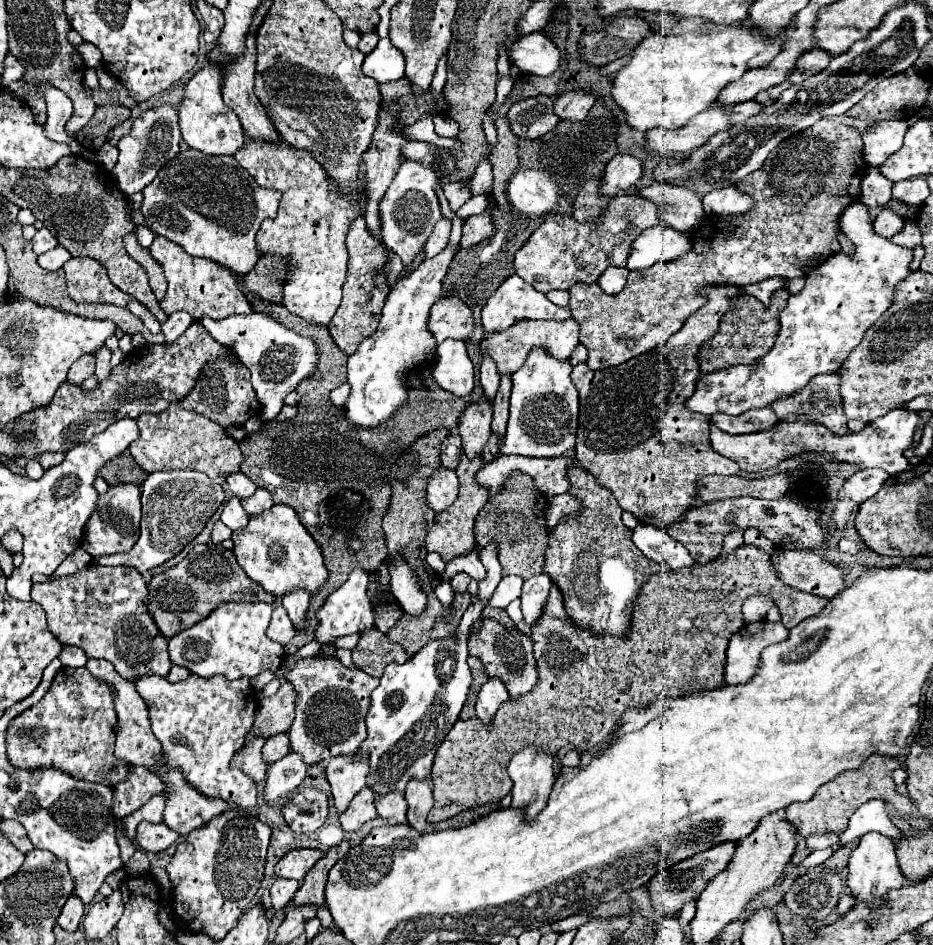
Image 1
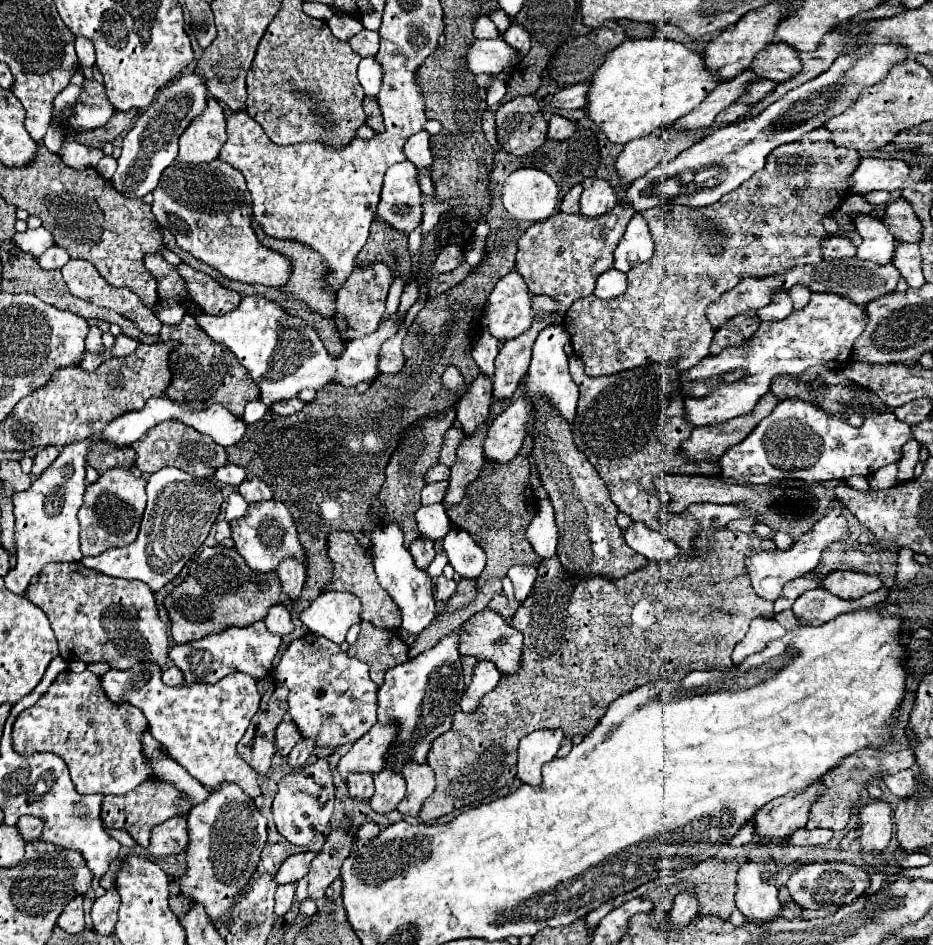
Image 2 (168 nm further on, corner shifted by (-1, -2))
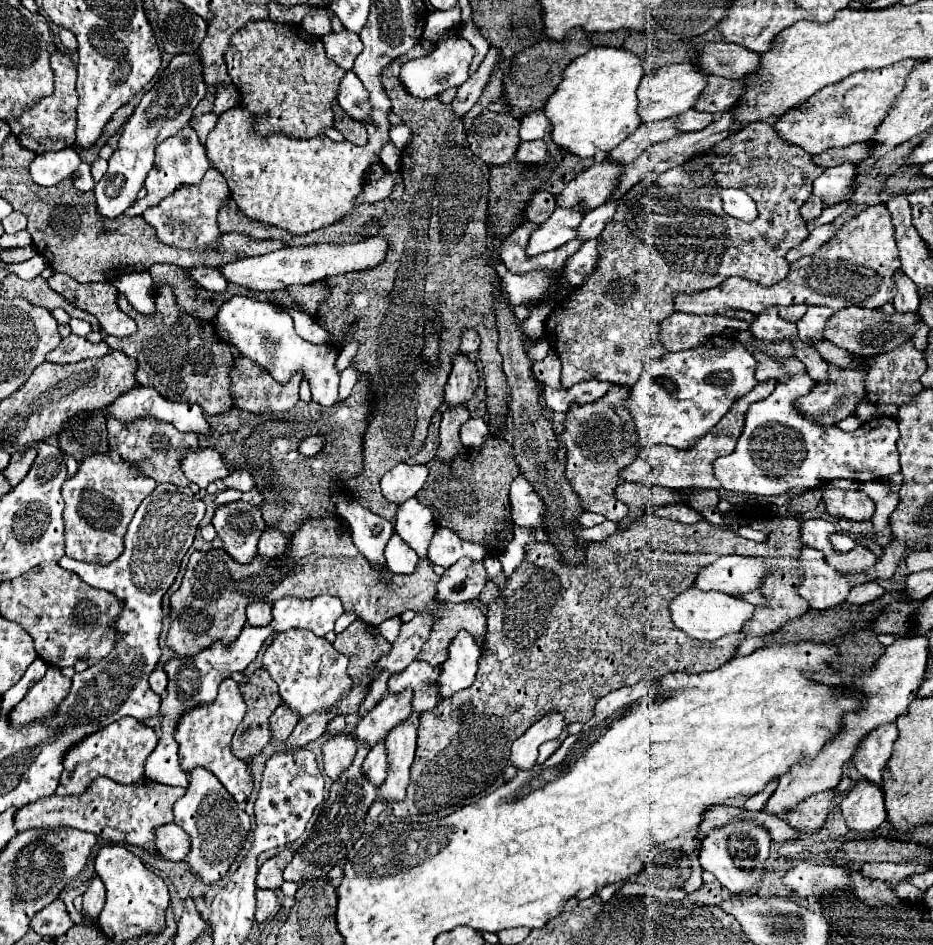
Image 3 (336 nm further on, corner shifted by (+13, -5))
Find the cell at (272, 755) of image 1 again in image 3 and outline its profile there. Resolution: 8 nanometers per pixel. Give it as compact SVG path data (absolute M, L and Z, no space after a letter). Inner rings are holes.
M280 704L280 706L274 710L272 718L270 718L272 736L274 736L276 740L282 740L282 742L284 742L284 740L292 734L292 730L296 728L298 720L300 720L300 716L298 716L294 710L290 710L286 704Z

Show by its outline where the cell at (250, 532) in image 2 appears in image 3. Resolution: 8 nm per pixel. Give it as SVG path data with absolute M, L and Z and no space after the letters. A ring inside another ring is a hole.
M244 500L218 506L212 524L224 542L224 550L236 562L250 562L254 558L258 534L266 528L260 508Z

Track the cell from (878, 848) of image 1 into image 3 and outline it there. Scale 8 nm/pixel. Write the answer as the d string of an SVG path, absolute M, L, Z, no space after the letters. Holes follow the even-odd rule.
M868 780L856 782L842 800L842 814L848 828L854 828L856 832L872 832L880 828L888 816L882 786L876 786Z

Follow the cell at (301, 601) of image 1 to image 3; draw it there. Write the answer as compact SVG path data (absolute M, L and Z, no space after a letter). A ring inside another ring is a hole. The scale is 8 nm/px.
M266 526L258 540L258 554L262 554L264 558L276 558L284 550L286 550L286 536L280 530Z

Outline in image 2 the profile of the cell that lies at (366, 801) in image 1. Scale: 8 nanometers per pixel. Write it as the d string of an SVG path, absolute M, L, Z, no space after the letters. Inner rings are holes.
M350 775L348 777L348 793L356 801L368 803L374 795L374 781L372 775Z

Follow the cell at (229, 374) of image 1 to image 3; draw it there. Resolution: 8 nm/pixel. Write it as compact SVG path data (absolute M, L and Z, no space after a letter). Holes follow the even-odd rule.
M160 284L154 286L154 314L140 314L136 312L136 308L126 300L124 294L118 294L118 306L124 314L128 314L130 318L134 318L138 330L132 336L126 338L114 338L114 336L106 336L106 344L110 350L120 350L124 352L128 358L136 360L136 382L142 386L154 386L166 400L172 402L188 402L188 404L198 404L206 414L222 414L226 410L232 408L232 400L230 400L230 366L232 366L232 352L226 344L222 344L218 340L218 334L214 332L214 324L194 318L190 314L186 314L178 304L176 304L176 296L172 292L172 286L168 284Z

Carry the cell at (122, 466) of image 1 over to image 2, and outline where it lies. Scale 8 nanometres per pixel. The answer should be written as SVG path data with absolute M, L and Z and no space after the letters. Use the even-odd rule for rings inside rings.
M94 437L92 451L88 453L88 465L98 471L98 475L104 475L104 471L110 471L114 467L132 469L136 465L136 451L132 447L112 447L110 443L100 441L100 437Z

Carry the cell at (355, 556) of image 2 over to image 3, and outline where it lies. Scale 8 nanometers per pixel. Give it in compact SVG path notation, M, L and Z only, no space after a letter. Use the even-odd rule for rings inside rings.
M308 518L290 538L290 548L278 558L256 558L250 564L240 564L226 554L226 550L194 552L186 566L182 586L170 596L172 626L166 646L178 656L196 656L200 650L210 648L214 642L230 646L242 626L246 624L246 606L250 602L276 602L282 596L316 598L330 594L342 600L346 612L354 612L366 624L380 624L404 610L430 612L434 624L416 660L428 662L432 668L446 660L446 646L458 630L470 630L482 646L486 636L486 616L474 602L446 604L436 600L436 584L440 576L432 570L428 558L420 558L412 574L394 574L388 568L374 568L354 546L350 532L340 520L334 518Z

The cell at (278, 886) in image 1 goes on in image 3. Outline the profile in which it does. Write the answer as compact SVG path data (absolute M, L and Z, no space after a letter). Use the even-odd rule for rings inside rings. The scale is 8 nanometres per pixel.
M256 890L256 922L264 922L276 910L276 894L272 890Z

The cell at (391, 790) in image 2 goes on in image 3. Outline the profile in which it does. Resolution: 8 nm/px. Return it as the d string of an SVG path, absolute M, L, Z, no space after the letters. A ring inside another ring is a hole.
M380 740L378 744L374 744L364 760L362 766L364 774L370 778L370 782L374 782L376 786L380 786L386 780L388 774L388 760L386 760L386 746L384 740Z

